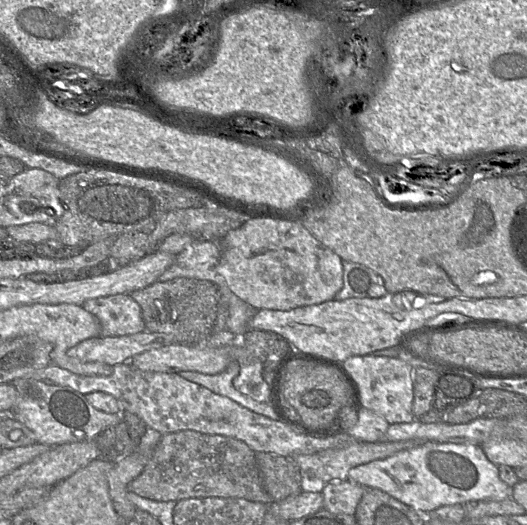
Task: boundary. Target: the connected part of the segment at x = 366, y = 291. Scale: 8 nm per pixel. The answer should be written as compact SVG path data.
M343 261L343 286L335 300L380 298L387 293L380 275L362 264Z

